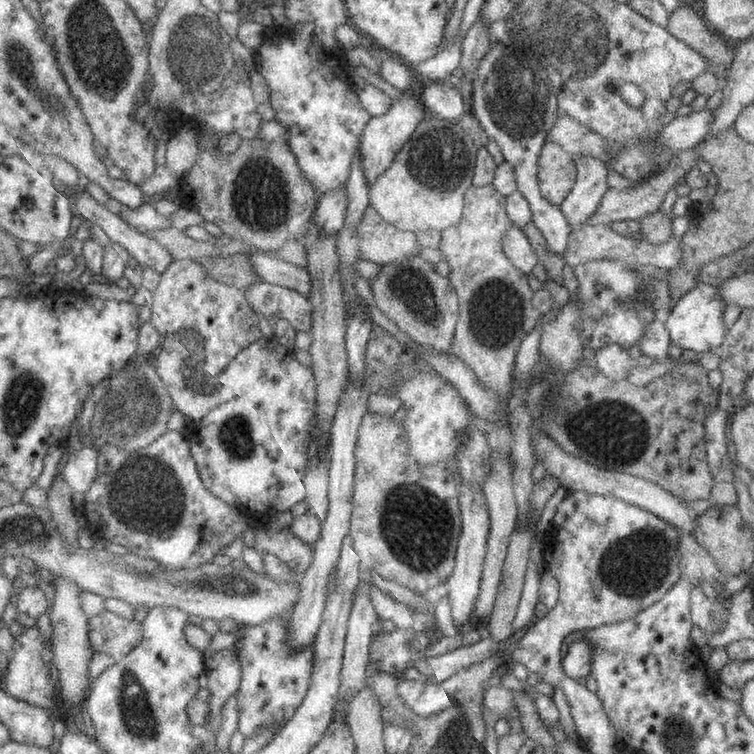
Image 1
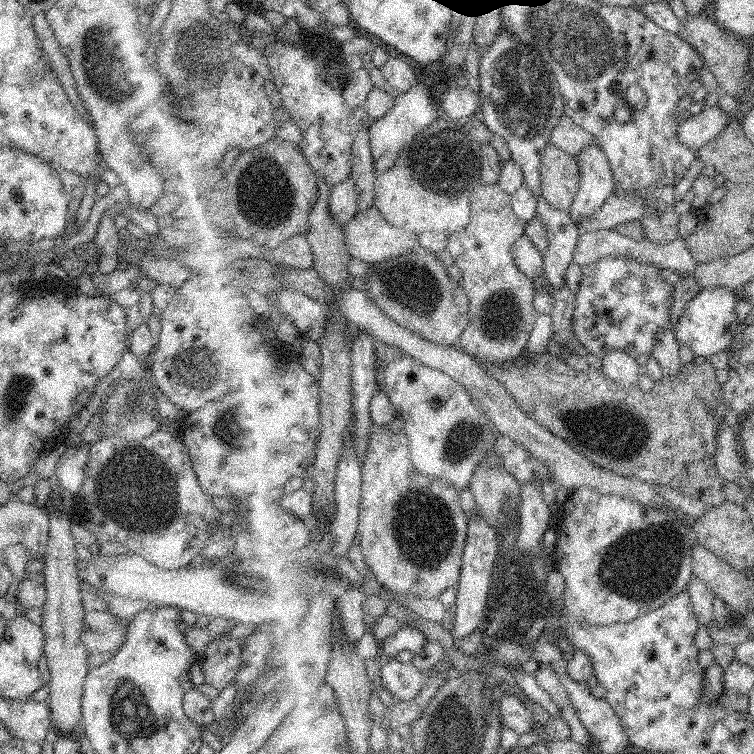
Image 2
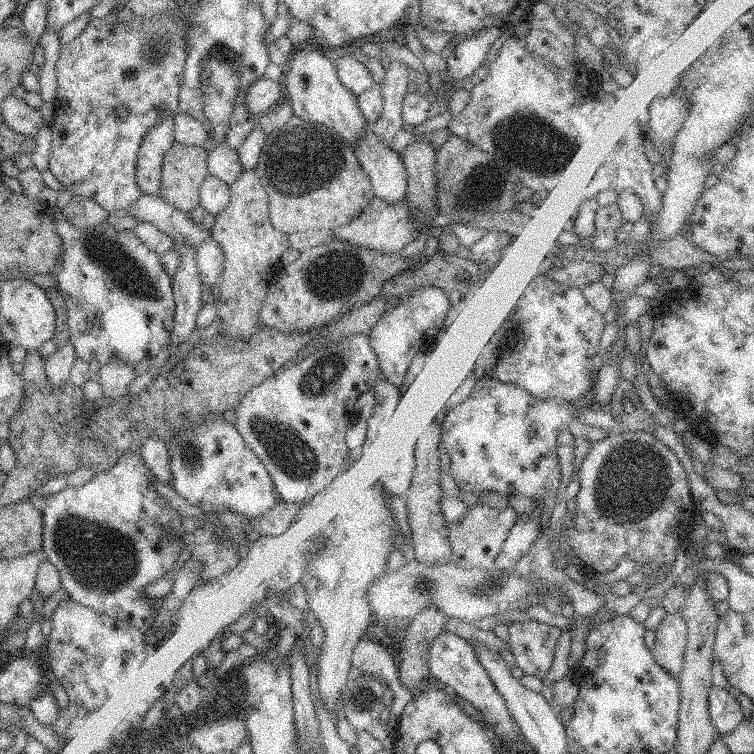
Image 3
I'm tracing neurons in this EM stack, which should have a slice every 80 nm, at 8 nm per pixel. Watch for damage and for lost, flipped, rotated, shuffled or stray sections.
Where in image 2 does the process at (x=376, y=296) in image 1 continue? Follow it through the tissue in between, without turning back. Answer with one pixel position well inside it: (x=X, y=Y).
(x=413, y=291)

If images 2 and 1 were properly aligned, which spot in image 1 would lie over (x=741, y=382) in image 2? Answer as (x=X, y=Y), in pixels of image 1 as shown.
(x=734, y=379)

